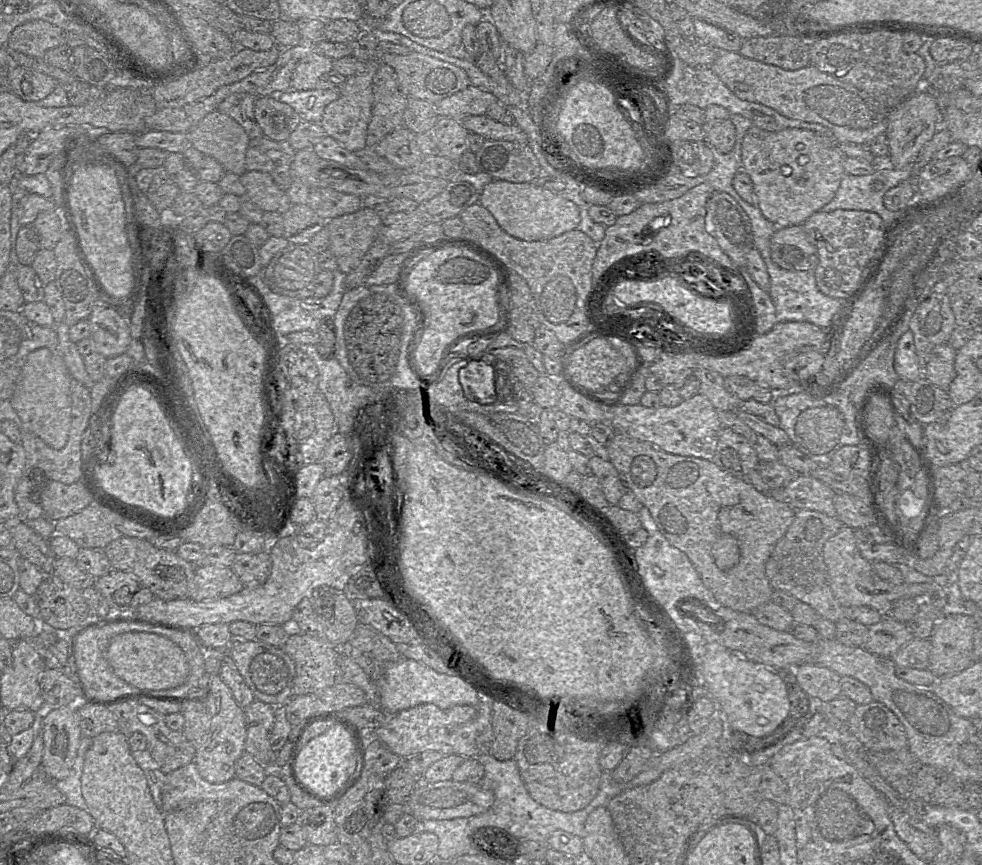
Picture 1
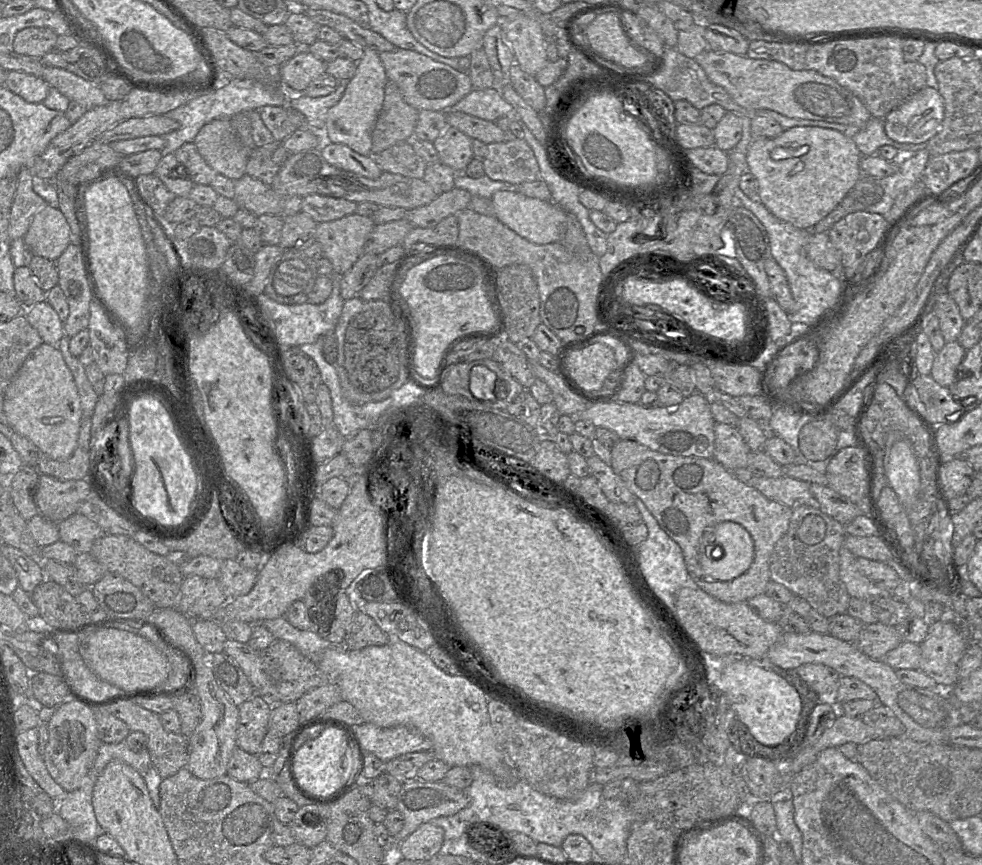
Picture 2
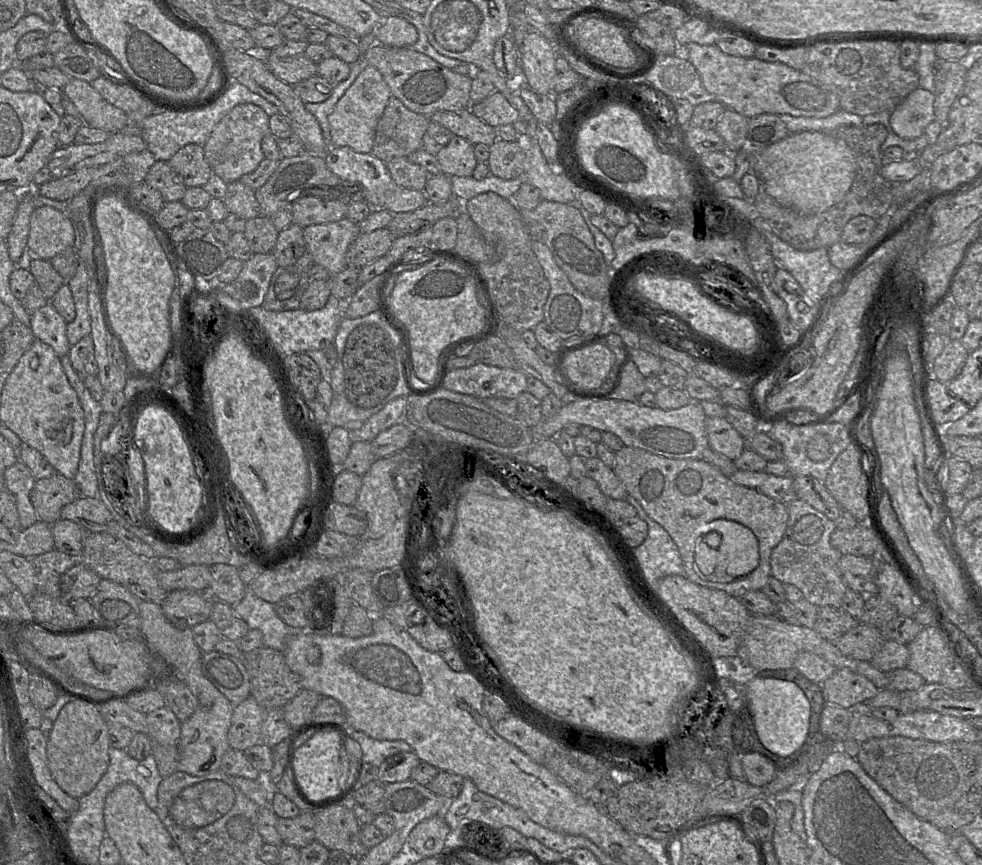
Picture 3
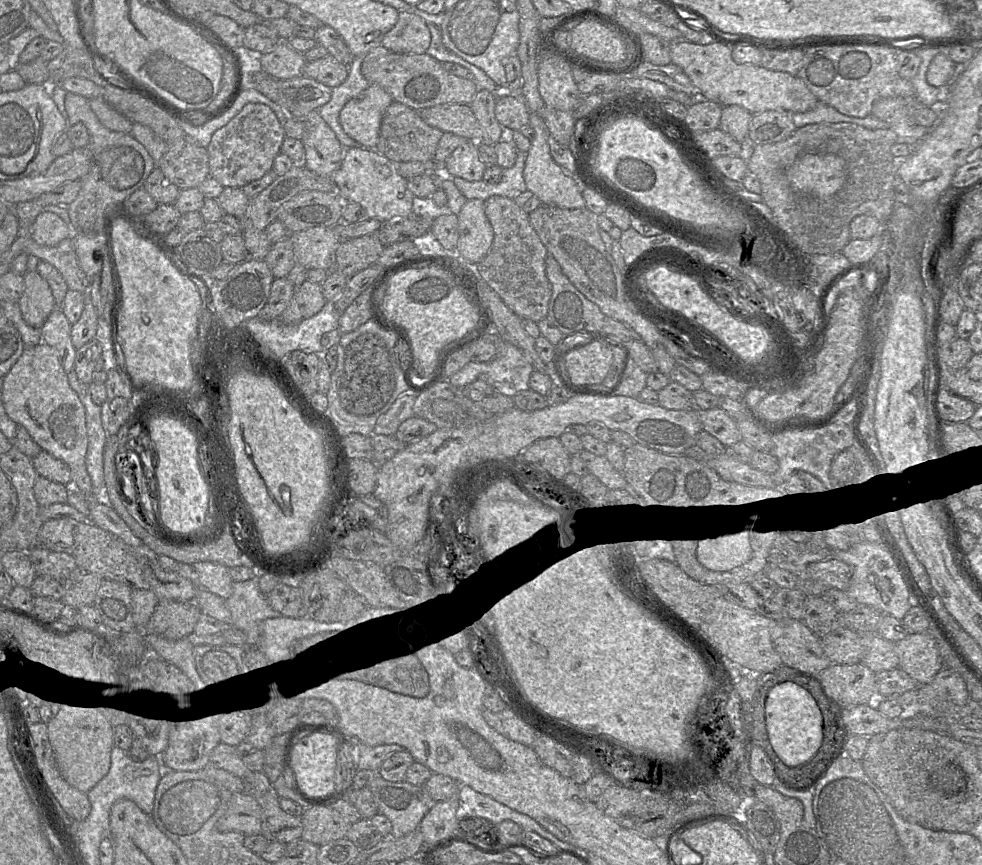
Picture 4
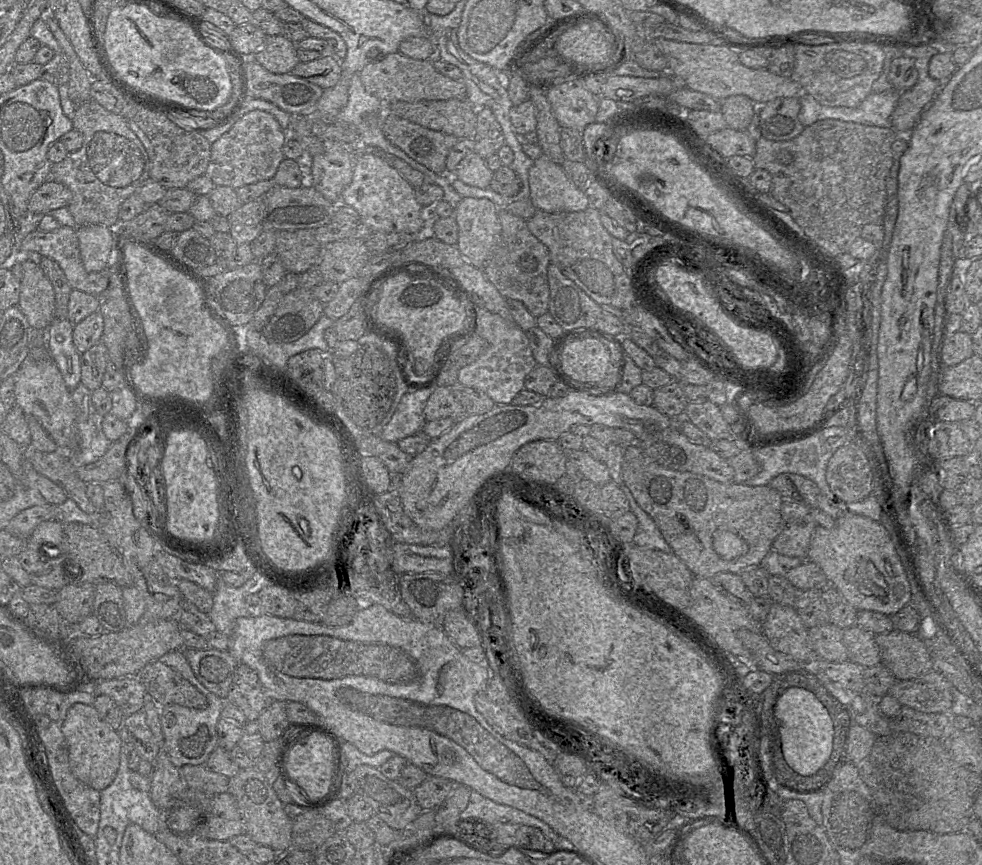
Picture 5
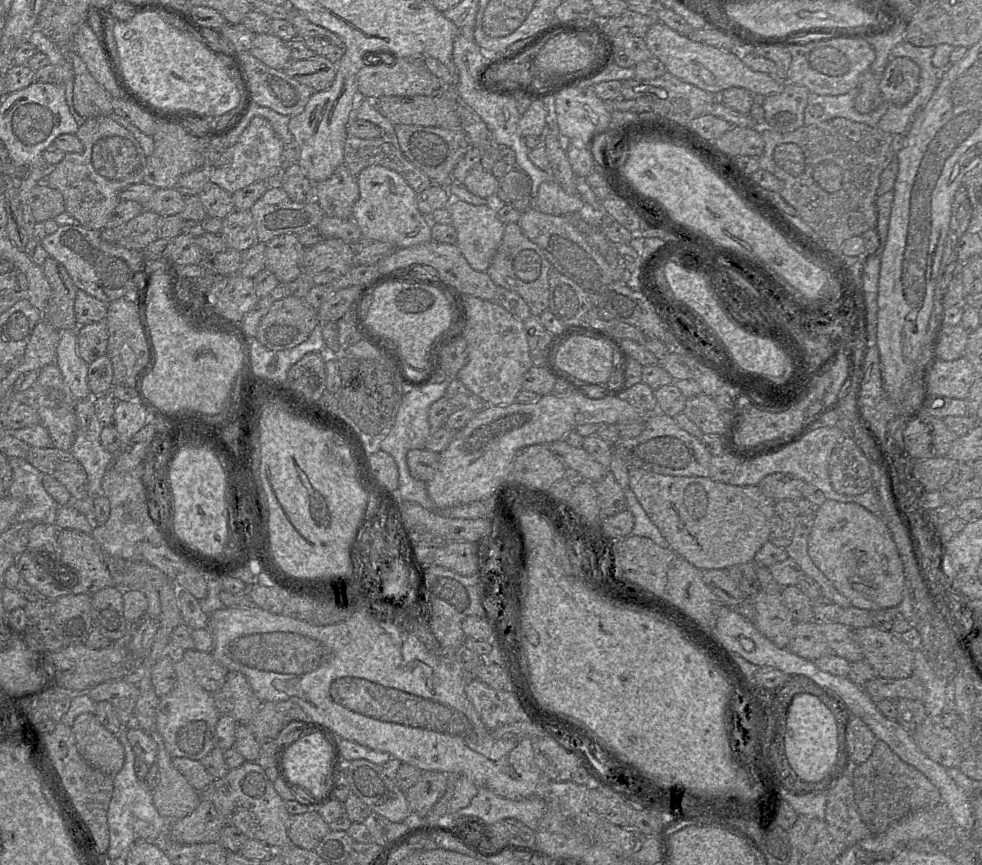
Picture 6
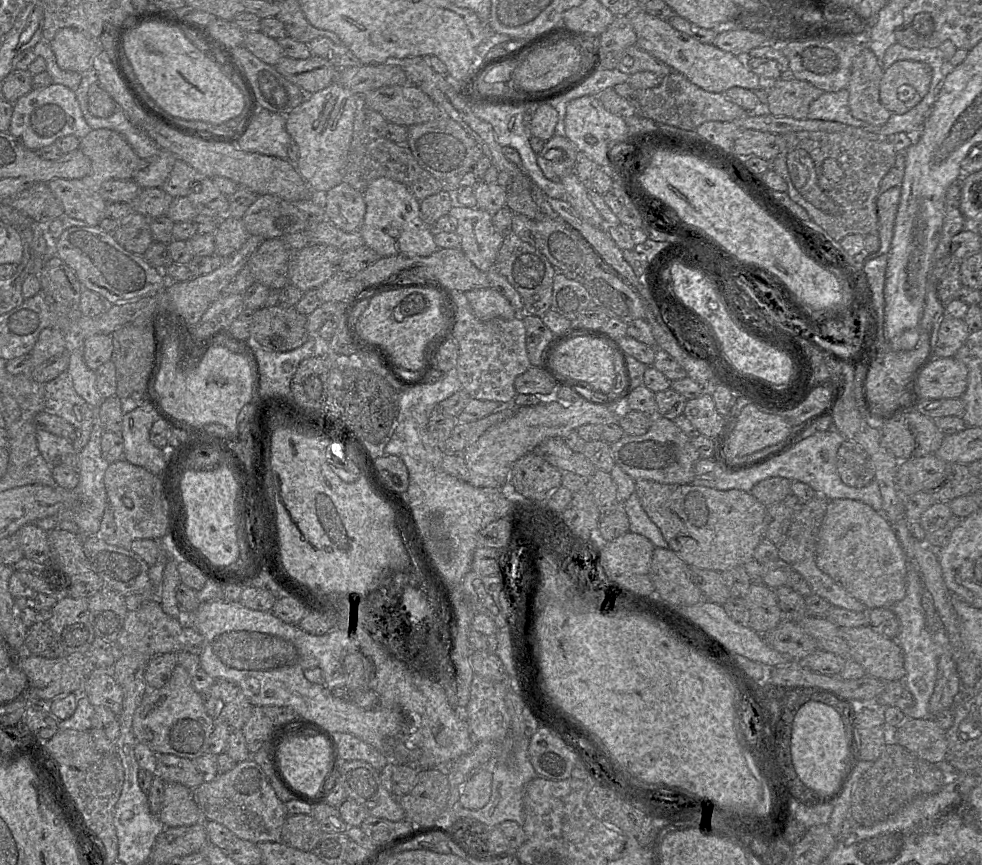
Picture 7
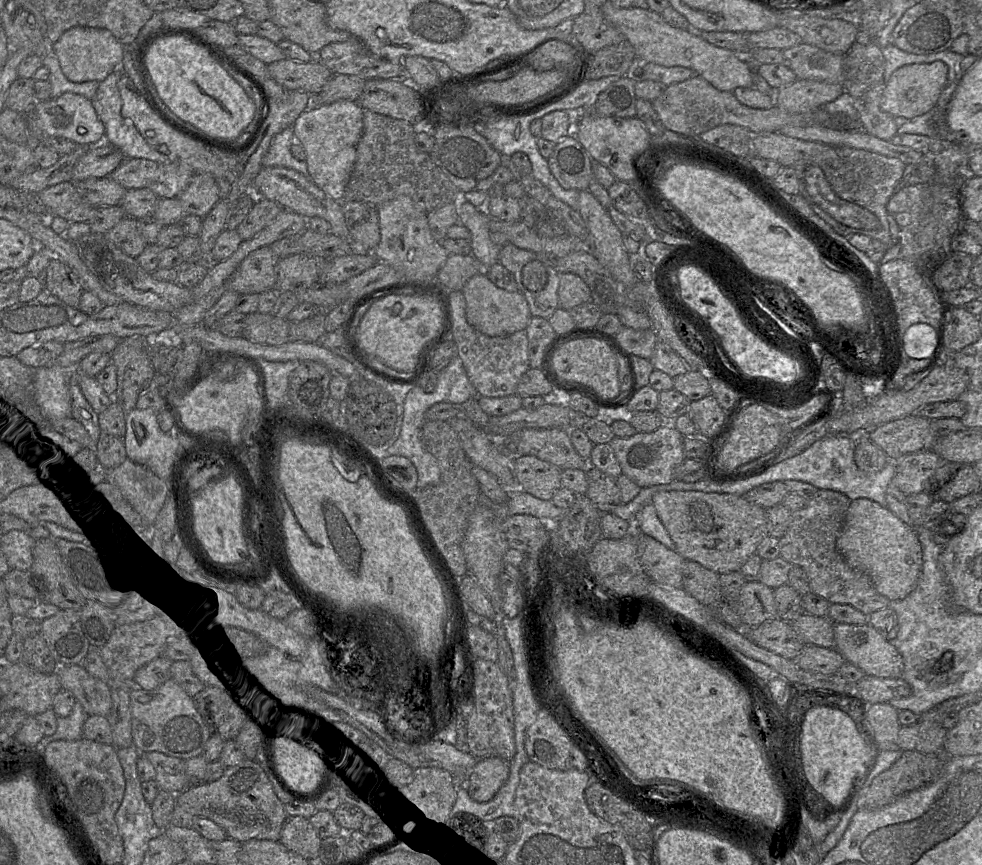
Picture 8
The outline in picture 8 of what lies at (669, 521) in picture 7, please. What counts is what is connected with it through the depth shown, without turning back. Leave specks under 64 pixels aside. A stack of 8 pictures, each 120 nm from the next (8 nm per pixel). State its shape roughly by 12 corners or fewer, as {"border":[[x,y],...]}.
{"border":[[660,491],[652,504],[676,552],[718,575],[768,535],[743,496]]}

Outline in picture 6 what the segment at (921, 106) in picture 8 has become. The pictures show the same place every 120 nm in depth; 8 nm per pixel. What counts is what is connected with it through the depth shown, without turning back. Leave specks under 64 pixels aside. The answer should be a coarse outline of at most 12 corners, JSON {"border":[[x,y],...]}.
{"border":[[890,60],[879,81],[883,100],[906,104],[916,94],[920,68]]}

